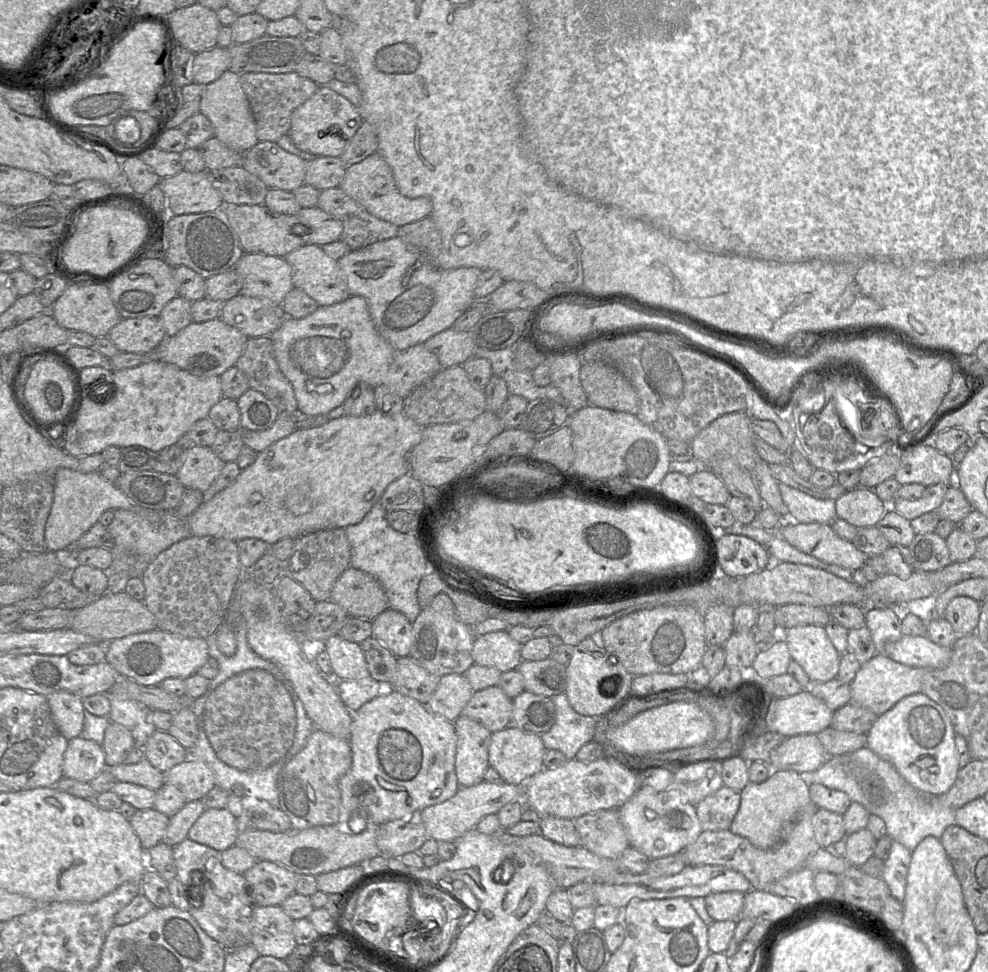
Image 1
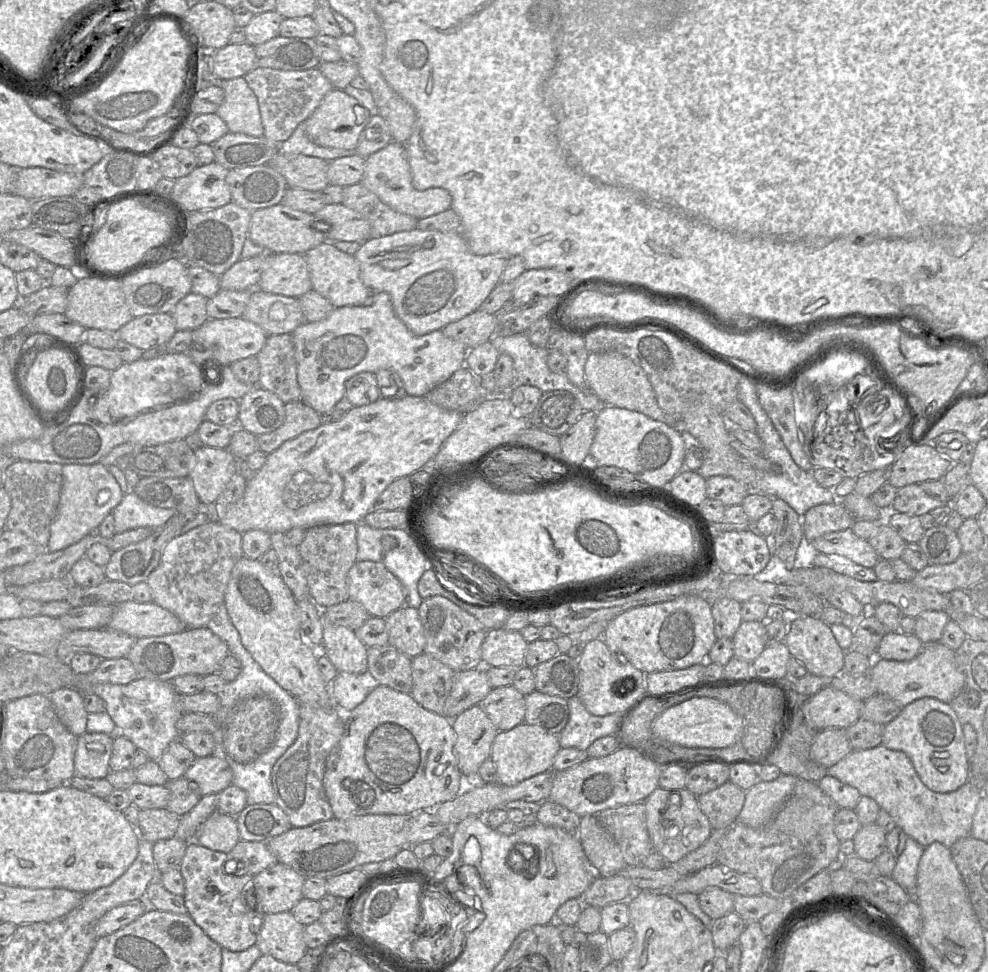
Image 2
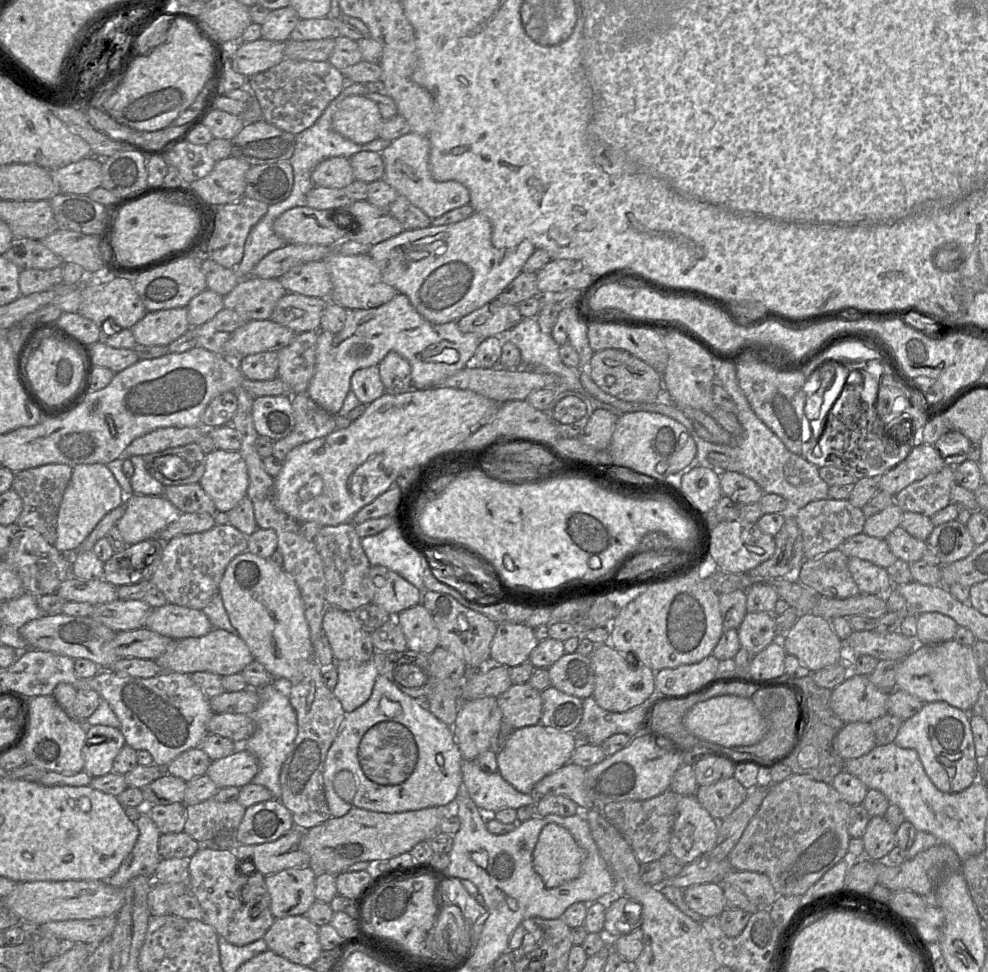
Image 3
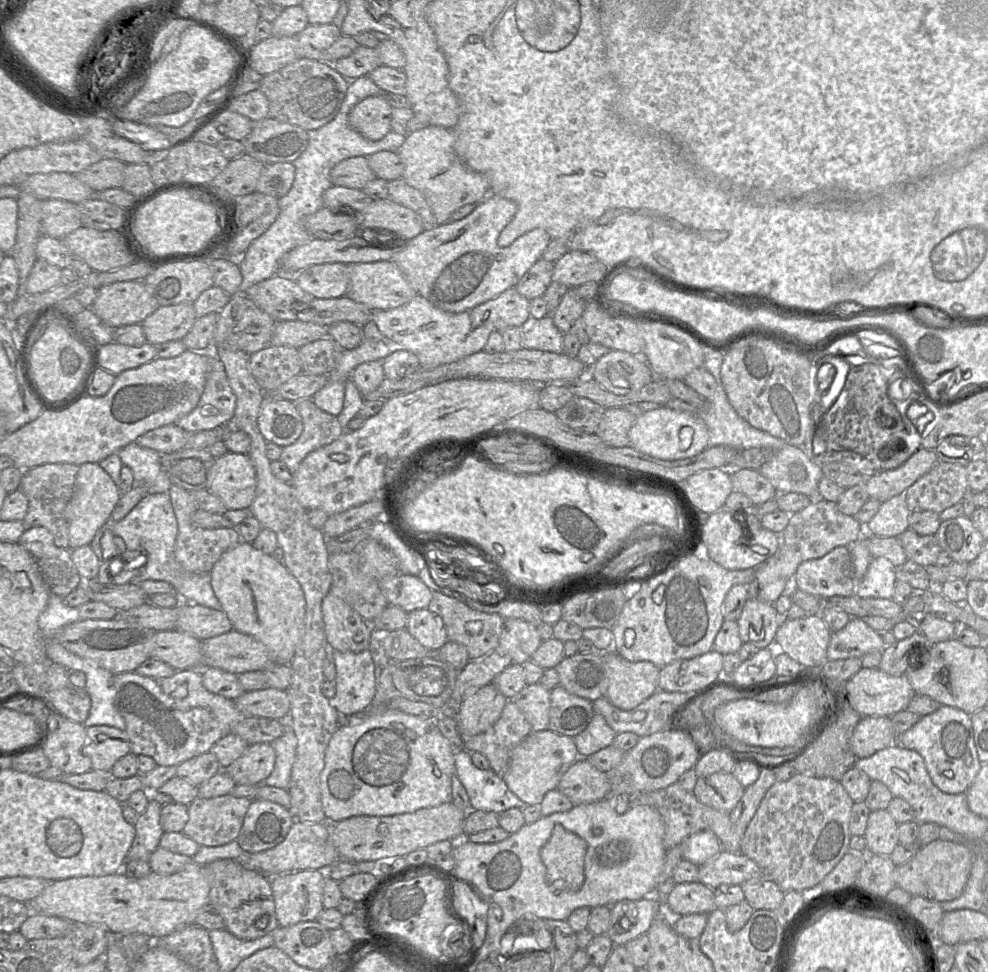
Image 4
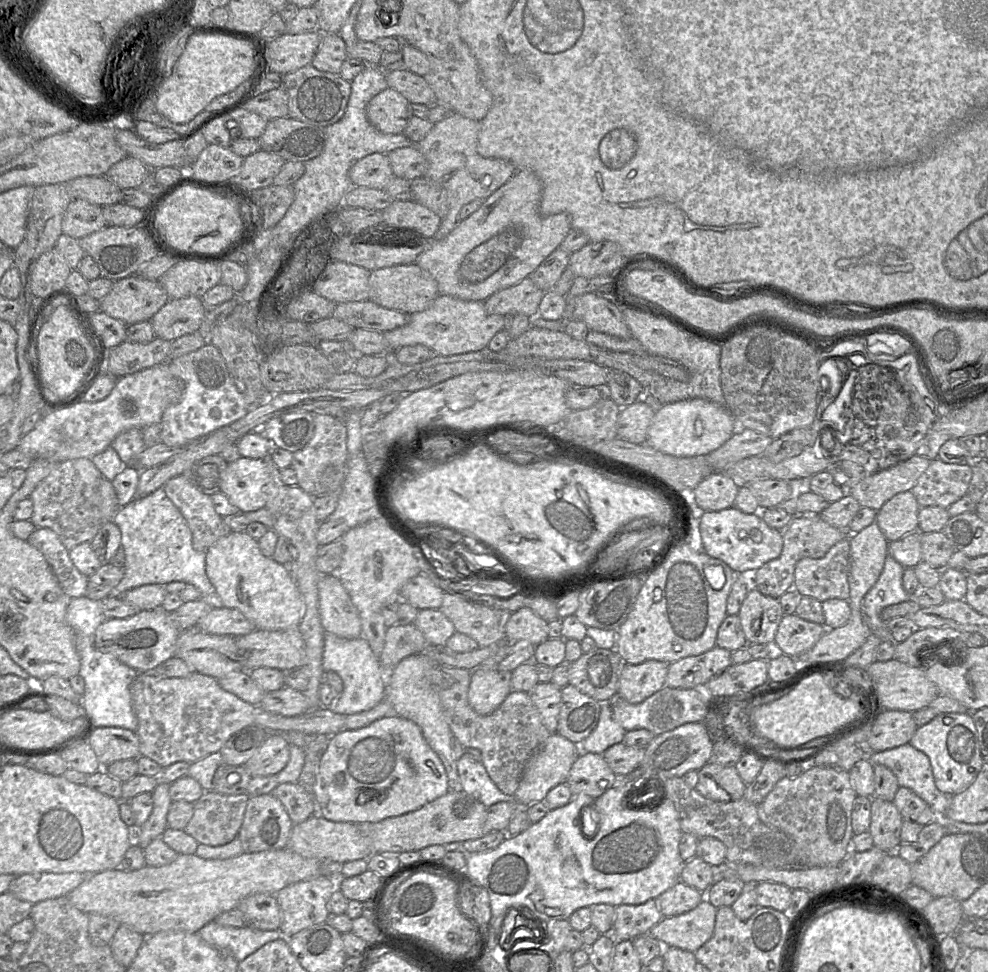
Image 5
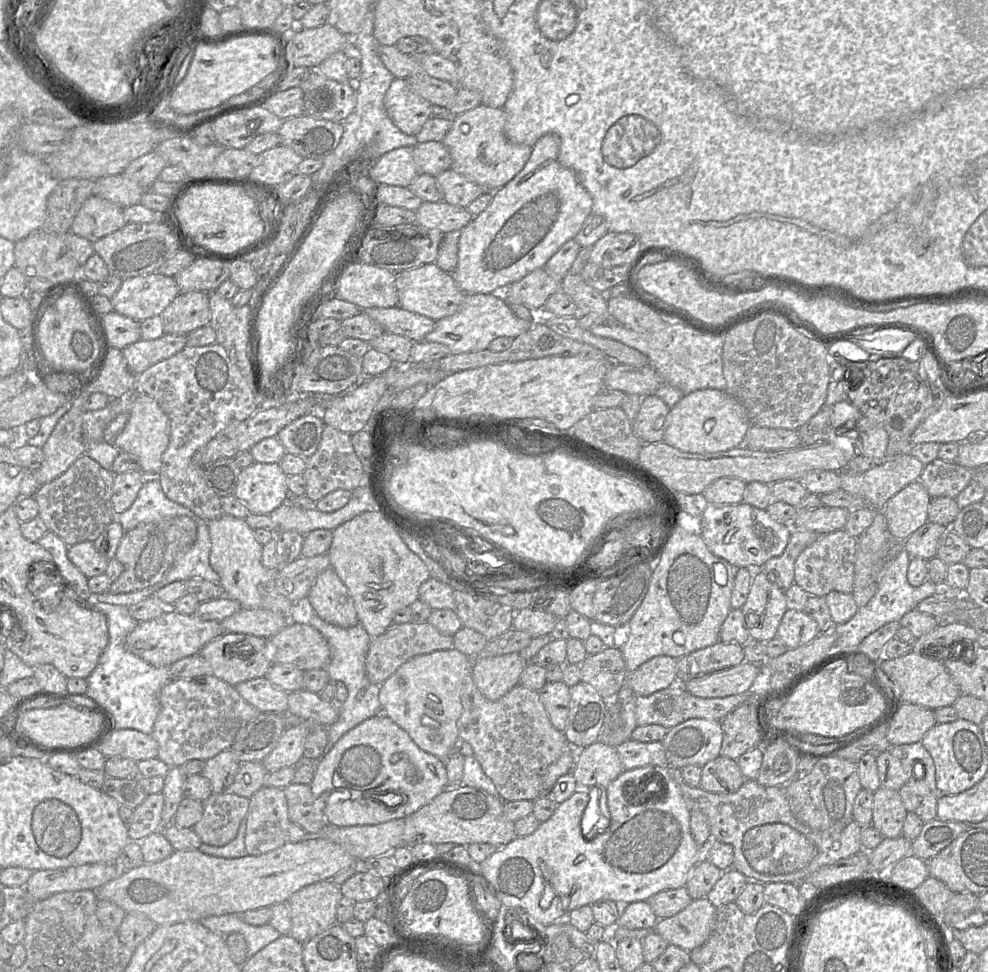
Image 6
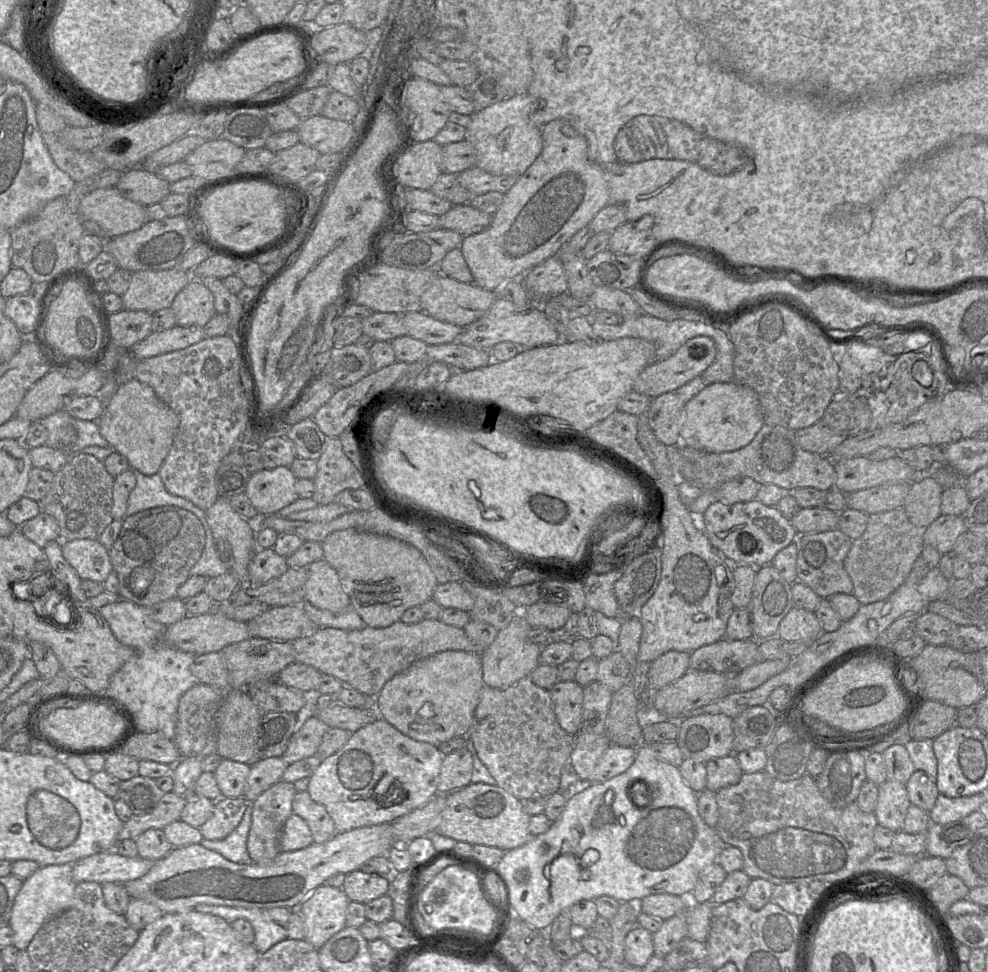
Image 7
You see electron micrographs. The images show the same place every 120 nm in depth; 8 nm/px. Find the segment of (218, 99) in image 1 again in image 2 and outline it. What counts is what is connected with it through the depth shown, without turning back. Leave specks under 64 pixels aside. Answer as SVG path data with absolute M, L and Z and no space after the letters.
M244 77L223 80L224 100L216 111L230 132L264 135L258 100Z

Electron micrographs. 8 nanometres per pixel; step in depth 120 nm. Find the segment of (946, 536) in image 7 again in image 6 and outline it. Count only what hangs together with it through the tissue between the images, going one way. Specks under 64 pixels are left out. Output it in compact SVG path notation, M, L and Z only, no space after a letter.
M928 521L903 542L903 548L913 558L929 560L936 556L939 540L949 528Z

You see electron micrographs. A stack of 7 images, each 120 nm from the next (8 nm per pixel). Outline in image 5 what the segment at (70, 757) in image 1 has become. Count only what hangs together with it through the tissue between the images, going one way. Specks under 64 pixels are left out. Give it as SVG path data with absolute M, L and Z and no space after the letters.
M90 727L85 734L103 769L115 761L137 759L140 756L138 736L131 730Z

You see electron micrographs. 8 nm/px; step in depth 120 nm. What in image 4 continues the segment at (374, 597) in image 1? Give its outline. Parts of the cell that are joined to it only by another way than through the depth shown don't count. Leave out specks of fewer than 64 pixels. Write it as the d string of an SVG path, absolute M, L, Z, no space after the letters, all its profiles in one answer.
M399 573L378 581L389 605L402 608L405 612L427 608L432 599L432 591L418 576Z

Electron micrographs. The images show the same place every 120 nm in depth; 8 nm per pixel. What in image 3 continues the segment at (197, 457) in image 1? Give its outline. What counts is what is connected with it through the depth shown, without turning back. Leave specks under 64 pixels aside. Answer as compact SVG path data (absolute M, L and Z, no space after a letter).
M215 449L206 454L205 471L199 481L204 491L212 498L217 511L228 512L245 496L249 485L247 465L239 451Z

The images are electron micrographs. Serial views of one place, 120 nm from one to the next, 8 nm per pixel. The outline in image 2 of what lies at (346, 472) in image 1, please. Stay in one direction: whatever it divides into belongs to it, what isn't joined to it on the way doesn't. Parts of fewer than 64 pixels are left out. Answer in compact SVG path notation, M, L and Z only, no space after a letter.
M406 395L398 400L379 398L371 404L353 407L339 421L322 423L269 453L261 469L247 481L243 496L227 509L219 523L242 534L254 529L272 534L298 527L361 523L388 485L422 469L434 458L462 415L431 403L425 396Z

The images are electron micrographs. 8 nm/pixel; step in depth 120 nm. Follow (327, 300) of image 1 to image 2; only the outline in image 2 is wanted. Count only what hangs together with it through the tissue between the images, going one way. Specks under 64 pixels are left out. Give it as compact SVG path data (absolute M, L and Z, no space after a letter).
M332 242L322 243L304 254L312 282L312 290L324 296L335 308L368 306L373 302L373 291L362 281L360 267L353 255L340 251Z

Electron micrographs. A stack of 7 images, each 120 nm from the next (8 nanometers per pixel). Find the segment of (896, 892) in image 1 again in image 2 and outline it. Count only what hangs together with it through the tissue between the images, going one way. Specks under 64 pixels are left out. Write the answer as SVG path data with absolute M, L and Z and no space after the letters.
M907 838L904 851L896 858L891 878L913 898L916 886L917 868L924 847L912 838Z

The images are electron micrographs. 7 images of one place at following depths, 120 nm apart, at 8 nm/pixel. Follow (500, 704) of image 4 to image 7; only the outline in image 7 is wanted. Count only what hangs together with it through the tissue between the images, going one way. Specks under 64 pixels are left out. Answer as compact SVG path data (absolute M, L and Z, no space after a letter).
M518 611L508 625L499 630L492 644L481 652L485 685L504 689L524 677L530 677L531 672L540 664L543 647L529 640L528 635L531 628L522 612Z

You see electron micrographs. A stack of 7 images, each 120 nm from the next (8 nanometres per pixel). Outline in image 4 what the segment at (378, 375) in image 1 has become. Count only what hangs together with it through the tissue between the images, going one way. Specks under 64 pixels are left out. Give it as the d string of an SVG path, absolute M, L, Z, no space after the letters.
M419 295L398 308L374 311L362 326L361 344L350 350L340 349L336 366L328 374L326 385L313 395L312 400L319 409L338 416L343 409L345 383L351 379L351 374L358 365L375 360L383 361L395 351L406 350L418 357L421 368L432 369L482 351L494 330L493 324L474 327L470 311L446 312Z

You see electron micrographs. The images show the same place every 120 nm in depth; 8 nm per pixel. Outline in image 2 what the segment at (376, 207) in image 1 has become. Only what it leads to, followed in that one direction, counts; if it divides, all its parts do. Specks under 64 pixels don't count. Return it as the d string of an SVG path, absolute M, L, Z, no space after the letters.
M390 142L388 145L365 158L366 166L362 181L368 190L392 209L423 219L444 212L452 206L452 196L444 188L416 190L412 184L412 174L403 144Z

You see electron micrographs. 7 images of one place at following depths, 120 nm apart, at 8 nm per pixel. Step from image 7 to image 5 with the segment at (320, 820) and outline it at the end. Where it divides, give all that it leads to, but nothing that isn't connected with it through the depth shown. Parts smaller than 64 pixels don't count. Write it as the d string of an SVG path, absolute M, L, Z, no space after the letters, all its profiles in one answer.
M298 782L279 784L271 793L284 805L294 824L304 822L318 814L317 804L312 793Z

